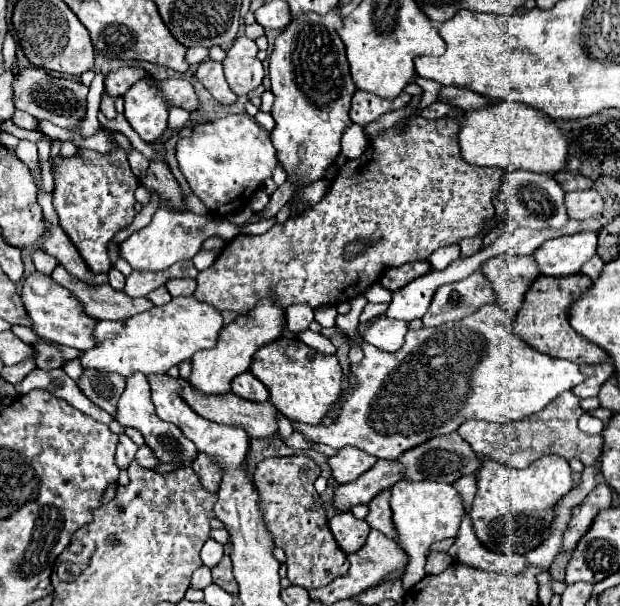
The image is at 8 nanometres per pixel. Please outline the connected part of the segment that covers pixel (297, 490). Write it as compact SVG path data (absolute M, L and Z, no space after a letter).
M307 455L263 459L255 469L255 483L261 495L267 527L273 531L277 547L287 555L287 577L303 589L317 589L349 571L347 555L339 549L323 509L323 501L313 483L321 475L319 465Z

